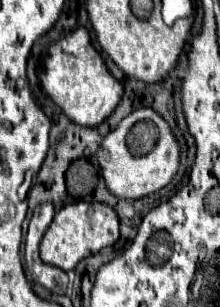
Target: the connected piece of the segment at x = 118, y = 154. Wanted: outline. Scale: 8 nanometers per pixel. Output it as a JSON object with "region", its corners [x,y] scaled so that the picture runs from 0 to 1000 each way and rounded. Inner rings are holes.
{"region":[[[636,349],[636,355],[600,362],[591,375],[573,375],[518,420],[500,420],[500,433],[473,446],[473,459],[436,498],[436,524],[455,544],[455,570],[509,635],[527,635],[545,648],[636,648],[655,635],[682,635],[682,629],[736,616],[745,603],[764,603],[782,590],[782,577],[809,557],[809,466],[782,440],[764,401],[700,355]],[[664,388],[718,414],[718,459],[700,472],[700,485],[673,492],[664,505],[609,511],[573,479],[573,440],[618,394],[664,394]]]}

